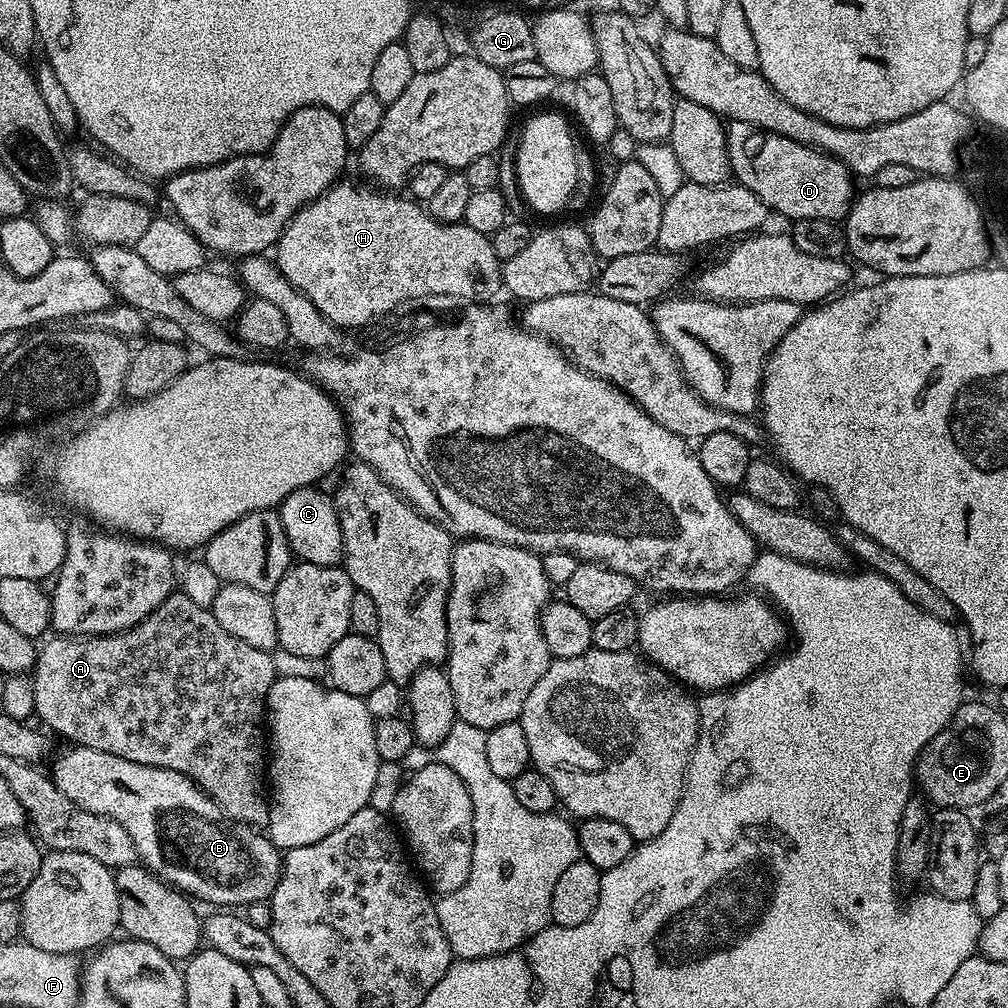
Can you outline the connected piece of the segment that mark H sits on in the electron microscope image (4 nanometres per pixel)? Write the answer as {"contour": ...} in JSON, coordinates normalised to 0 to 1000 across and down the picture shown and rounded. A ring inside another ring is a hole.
{"contour":[[[341,182],[330,183],[320,194],[309,198],[282,225],[281,232],[272,243],[275,268],[334,326],[357,325],[391,309],[396,302],[405,302],[420,294],[461,298],[461,303],[467,304],[487,299],[491,295],[488,293],[497,289],[498,260],[490,252],[485,235],[474,232],[474,228],[466,228],[466,224],[459,220],[435,220],[414,199],[400,193],[386,192],[364,182]]]}

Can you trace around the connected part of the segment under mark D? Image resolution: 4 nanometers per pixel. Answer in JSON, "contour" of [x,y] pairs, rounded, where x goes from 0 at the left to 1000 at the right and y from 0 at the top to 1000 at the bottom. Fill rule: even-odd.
{"contour":[[[722,119],[718,136],[729,182],[744,188],[769,213],[771,210],[774,214],[783,214],[783,219],[786,220],[800,216],[815,216],[833,220],[845,207],[847,197],[845,179],[847,180],[847,175],[831,157],[820,155],[818,151],[800,145],[796,141],[788,141],[788,137],[761,131],[752,125],[744,125],[744,121]]]}

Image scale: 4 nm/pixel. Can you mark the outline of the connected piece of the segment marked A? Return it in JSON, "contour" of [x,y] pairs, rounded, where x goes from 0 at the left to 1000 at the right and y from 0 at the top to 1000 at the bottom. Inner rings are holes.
{"contour":[[[178,585],[172,586],[171,590],[165,593],[165,597],[161,597],[161,601],[153,605],[153,609],[149,609],[144,615],[137,617],[137,621],[126,623],[123,627],[114,627],[108,631],[57,630],[52,634],[56,635],[50,636],[38,647],[38,714],[40,710],[39,717],[45,723],[64,730],[67,736],[78,736],[86,742],[101,744],[105,748],[113,748],[129,756],[177,764],[188,771],[204,789],[210,791],[227,813],[243,819],[265,818],[268,790],[264,785],[264,699],[266,686],[275,672],[270,647],[252,645],[252,641],[244,641],[244,637],[224,629],[224,625],[216,621],[216,613],[212,613],[209,603],[195,601]]]}

